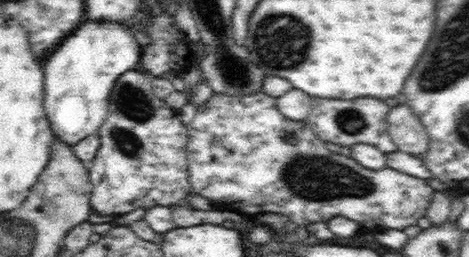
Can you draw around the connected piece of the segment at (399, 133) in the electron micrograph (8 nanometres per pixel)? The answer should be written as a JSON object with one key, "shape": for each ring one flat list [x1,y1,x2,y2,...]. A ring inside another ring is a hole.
{"shape":[[396,106,388,112,388,128,400,151,417,157,428,152,428,134,420,119,408,106]]}

